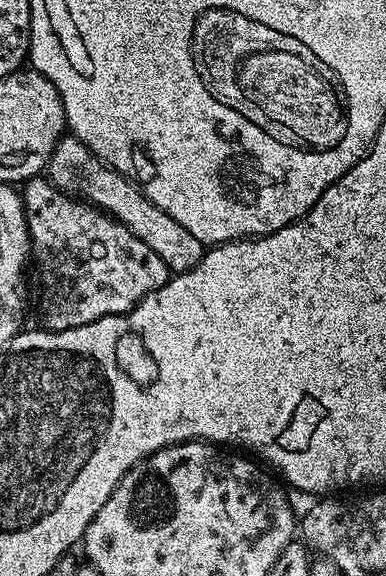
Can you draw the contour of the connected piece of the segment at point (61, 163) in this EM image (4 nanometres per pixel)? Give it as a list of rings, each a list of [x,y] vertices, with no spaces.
[[[65,136],[56,143],[52,155],[48,158],[46,177],[64,194],[79,196],[96,209],[112,215],[127,230],[134,232],[134,236],[138,236],[138,240],[142,240],[146,248],[158,252],[158,257],[167,264],[172,274],[185,274],[204,259],[204,243],[186,232],[186,228],[182,228],[182,224],[178,224],[174,216],[166,216],[166,212],[153,204],[132,179],[125,174],[119,174],[98,156],[94,156],[94,152],[90,152],[90,148],[82,144],[82,140]]]

